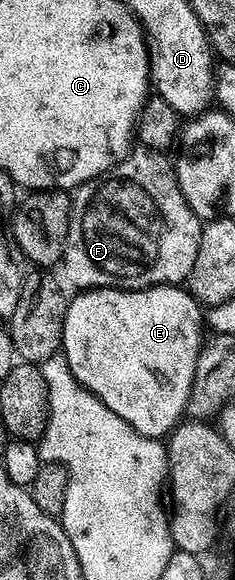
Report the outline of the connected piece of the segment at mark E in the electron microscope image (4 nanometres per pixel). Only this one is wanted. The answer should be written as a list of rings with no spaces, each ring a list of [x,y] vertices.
[[[156,284],[153,288],[133,288],[130,290],[121,288],[83,290],[70,297],[67,313],[65,314],[65,322],[63,323],[61,355],[69,362],[69,370],[75,375],[77,382],[84,384],[97,399],[105,402],[105,406],[109,406],[109,410],[113,410],[113,414],[125,418],[125,422],[129,422],[129,426],[133,426],[141,434],[163,438],[174,432],[175,425],[184,419],[185,413],[189,408],[199,349],[205,340],[205,335],[203,336],[203,316],[199,311],[201,311],[199,301],[192,298],[186,287],[173,284]]]

